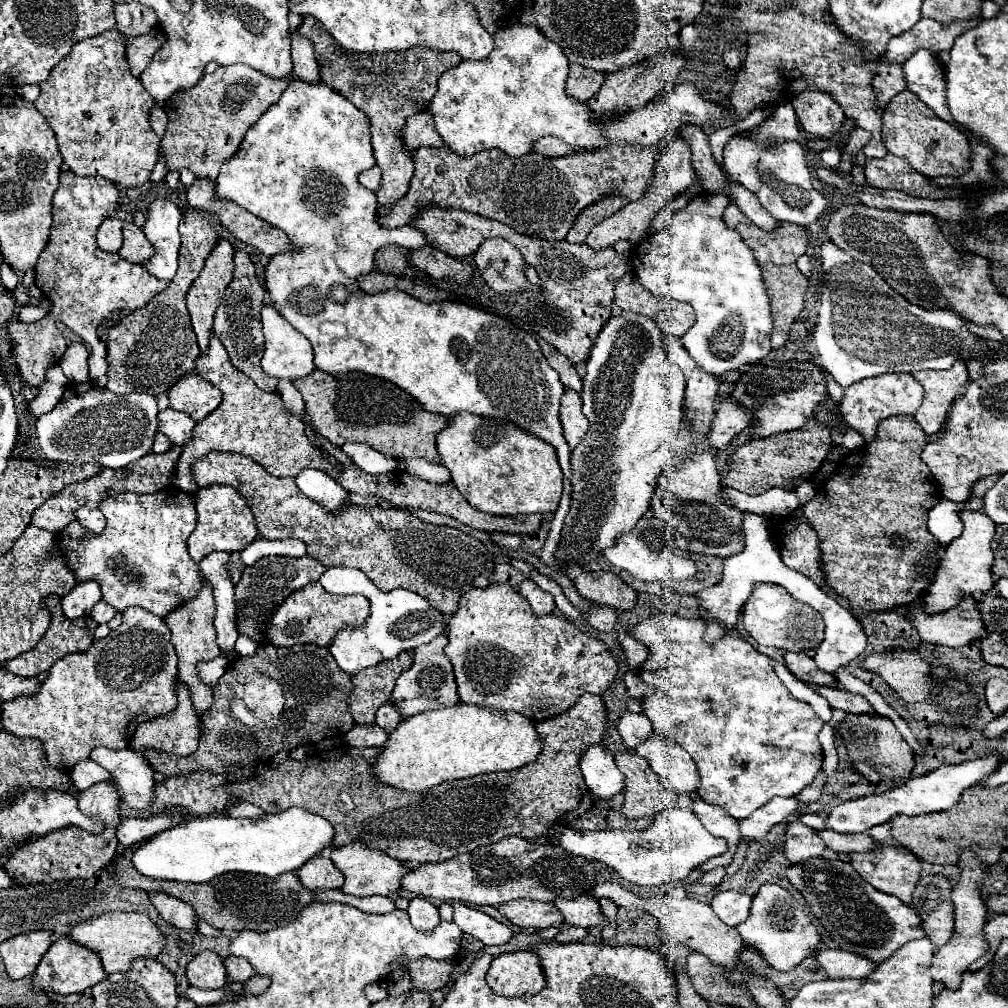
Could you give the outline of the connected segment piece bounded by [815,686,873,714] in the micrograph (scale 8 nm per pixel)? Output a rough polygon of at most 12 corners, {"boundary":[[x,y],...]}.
{"boundary":[[843,688],[815,690],[833,708],[853,714],[873,712],[871,704]]}

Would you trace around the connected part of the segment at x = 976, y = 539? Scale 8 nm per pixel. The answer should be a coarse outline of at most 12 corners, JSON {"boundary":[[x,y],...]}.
{"boundary":[[961,510],[963,534],[945,550],[925,610],[993,588],[995,524]]}

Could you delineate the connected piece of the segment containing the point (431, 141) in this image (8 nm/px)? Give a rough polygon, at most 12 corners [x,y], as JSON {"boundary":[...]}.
{"boundary":[[429,112],[407,118],[401,142],[407,152],[443,146]]}

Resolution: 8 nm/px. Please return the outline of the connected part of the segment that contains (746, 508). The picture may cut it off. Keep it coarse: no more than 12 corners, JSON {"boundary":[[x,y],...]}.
{"boundary":[[723,488],[727,504],[759,516],[787,516],[799,506],[797,492],[771,488],[745,496]]}

